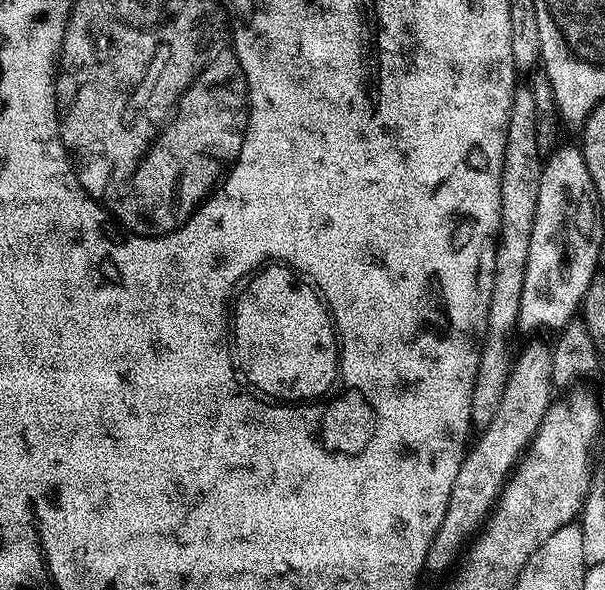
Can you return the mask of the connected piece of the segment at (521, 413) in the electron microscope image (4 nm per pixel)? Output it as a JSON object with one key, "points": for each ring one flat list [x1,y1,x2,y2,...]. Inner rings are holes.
{"points":[[531,342,520,354,518,351,514,355,509,384,505,384,505,396,501,396,497,416,493,416,493,424,489,424,478,435,479,439,476,437,470,443,457,472,457,480,453,480,453,492,449,492,449,508,445,508,445,520,441,520,441,528,427,553,428,571,443,570,451,561,452,565,468,539,490,515,499,491,503,489,519,459,530,446,545,412,551,406,552,376,553,356,548,343]]}

